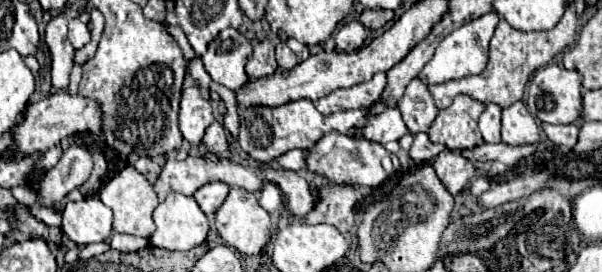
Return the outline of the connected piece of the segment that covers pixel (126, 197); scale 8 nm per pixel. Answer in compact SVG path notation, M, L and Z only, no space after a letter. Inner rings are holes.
M126 166L118 176L114 176L110 182L106 182L100 188L98 196L114 212L114 232L134 234L134 236L144 236L144 238L152 236L152 232L154 232L152 212L158 206L158 196L154 192L152 184L134 166Z

